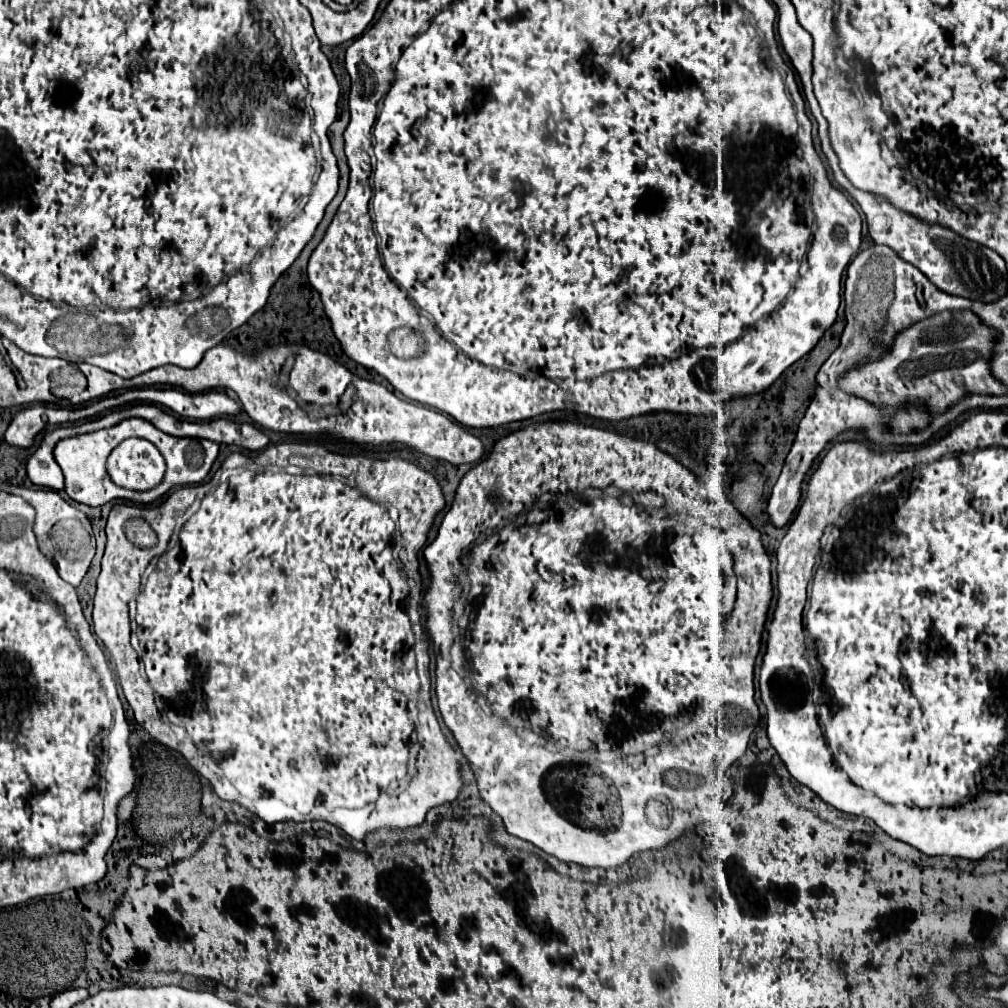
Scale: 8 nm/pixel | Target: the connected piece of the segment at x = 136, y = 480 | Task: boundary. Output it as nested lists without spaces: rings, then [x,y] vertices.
[[[125,439],[107,459],[107,475],[131,491],[149,491],[161,483],[165,475],[165,459],[147,439]]]

